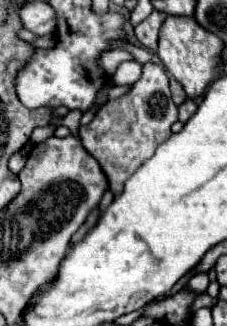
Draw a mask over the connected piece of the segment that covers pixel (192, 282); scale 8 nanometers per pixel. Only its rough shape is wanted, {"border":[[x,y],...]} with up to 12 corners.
{"border":[[207,274],[187,280],[187,290],[203,294],[209,286]]}

